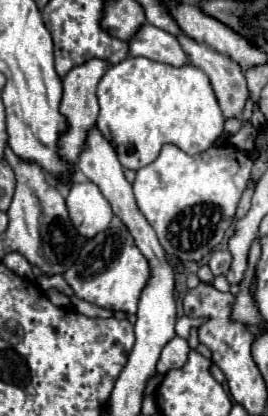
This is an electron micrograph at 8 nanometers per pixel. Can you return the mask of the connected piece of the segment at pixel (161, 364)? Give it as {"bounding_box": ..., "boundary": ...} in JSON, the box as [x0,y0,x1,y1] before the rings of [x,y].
{"bounding_box":[157,336,189,374],"boundary":[[[175,336],[161,352],[161,358],[157,362],[157,374],[165,374],[171,368],[181,368],[187,362],[189,346],[183,338]]]}

